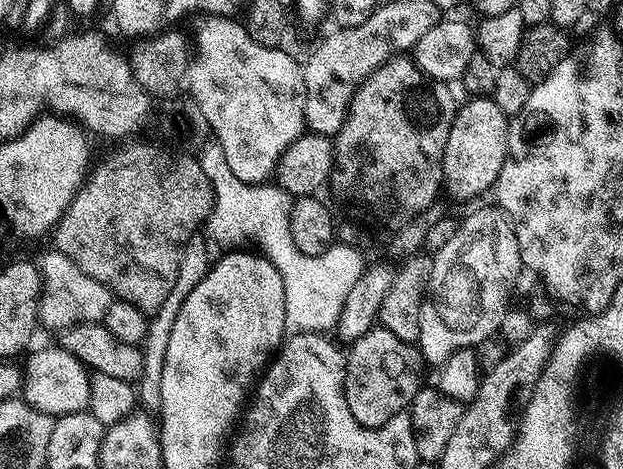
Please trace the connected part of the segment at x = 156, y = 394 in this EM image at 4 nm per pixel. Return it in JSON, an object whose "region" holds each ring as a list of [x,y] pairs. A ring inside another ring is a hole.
{"region":[[[195,235],[185,244],[179,263],[179,275],[175,275],[175,287],[171,287],[167,299],[163,299],[163,303],[159,303],[156,313],[149,317],[149,331],[141,349],[143,375],[140,381],[136,382],[135,388],[140,408],[150,415],[160,414],[163,407],[163,391],[161,390],[163,363],[167,359],[167,342],[171,339],[171,327],[175,327],[175,318],[179,316],[179,307],[183,307],[187,295],[191,295],[191,291],[195,291],[195,287],[199,287],[203,275],[207,275],[211,264],[208,248],[210,249],[210,246],[207,244],[206,238],[201,235]]]}

